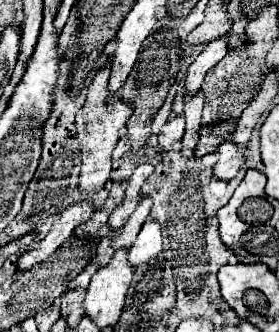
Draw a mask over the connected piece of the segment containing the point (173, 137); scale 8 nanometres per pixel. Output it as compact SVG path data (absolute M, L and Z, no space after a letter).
M183 115L167 121L167 123L161 127L159 135L157 135L159 145L161 145L163 149L171 149L175 143L181 141L183 131L185 131L185 117L183 117Z

